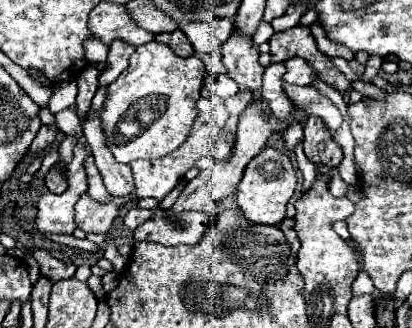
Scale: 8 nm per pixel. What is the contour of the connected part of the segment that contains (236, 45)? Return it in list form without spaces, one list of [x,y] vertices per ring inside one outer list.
[[[232,33],[222,45],[222,59],[228,69],[228,75],[238,83],[250,87],[254,93],[262,89],[264,67],[258,63],[258,49],[252,43],[252,37],[236,37]]]

